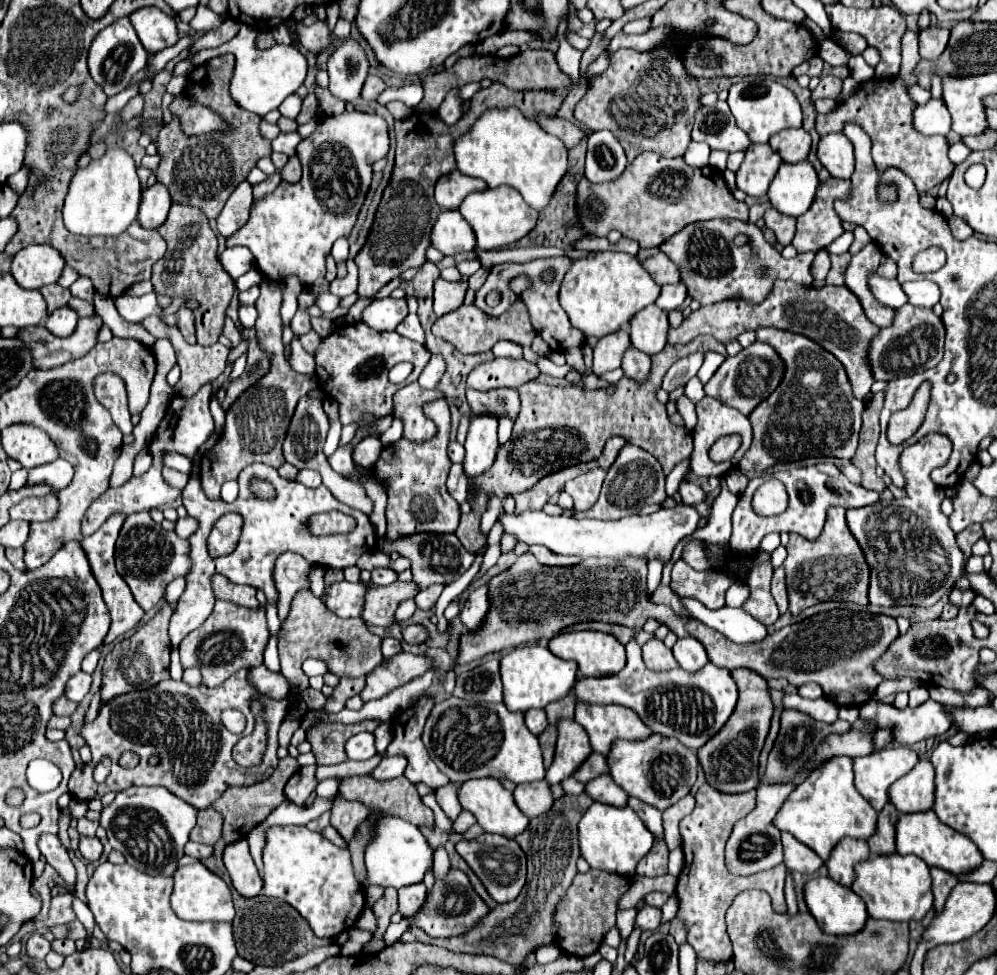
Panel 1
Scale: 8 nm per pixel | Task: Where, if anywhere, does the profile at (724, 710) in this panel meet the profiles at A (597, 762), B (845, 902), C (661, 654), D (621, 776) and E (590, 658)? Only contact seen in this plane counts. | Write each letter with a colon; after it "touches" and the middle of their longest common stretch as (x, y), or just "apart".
A: apart
B: apart
C: touches (651, 669)
D: touches (676, 739)
E: touches (610, 674)

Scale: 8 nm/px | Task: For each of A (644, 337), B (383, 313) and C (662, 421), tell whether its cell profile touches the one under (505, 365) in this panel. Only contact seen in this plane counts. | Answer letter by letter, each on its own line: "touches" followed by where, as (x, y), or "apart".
A: apart
B: apart
C: touches (525, 383)

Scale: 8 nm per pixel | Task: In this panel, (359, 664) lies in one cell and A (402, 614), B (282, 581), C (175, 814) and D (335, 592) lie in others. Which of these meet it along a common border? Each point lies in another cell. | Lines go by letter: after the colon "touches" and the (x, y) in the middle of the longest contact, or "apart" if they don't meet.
A: apart
B: touches (291, 602)
C: apart
D: touches (338, 614)

